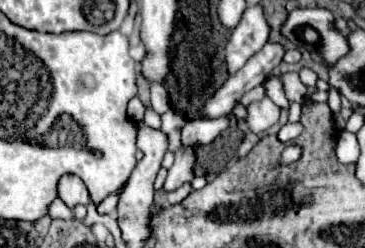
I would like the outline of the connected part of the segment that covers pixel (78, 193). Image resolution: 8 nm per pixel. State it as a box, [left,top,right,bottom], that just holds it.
[59,174,91,208]

